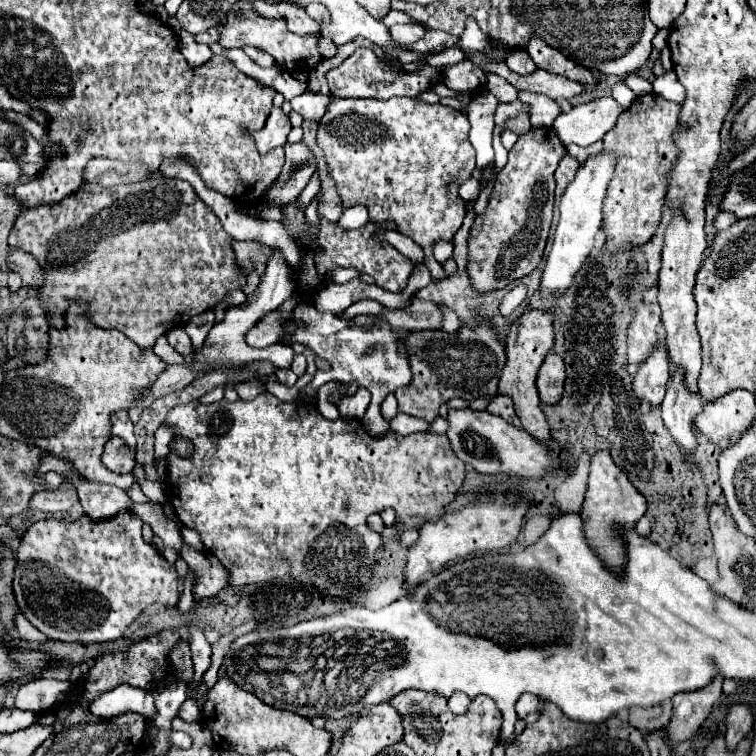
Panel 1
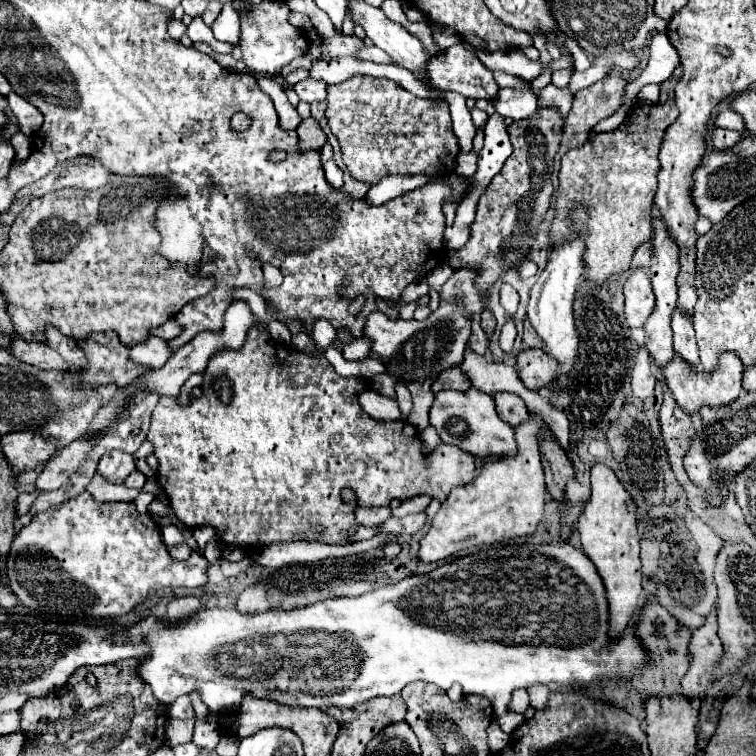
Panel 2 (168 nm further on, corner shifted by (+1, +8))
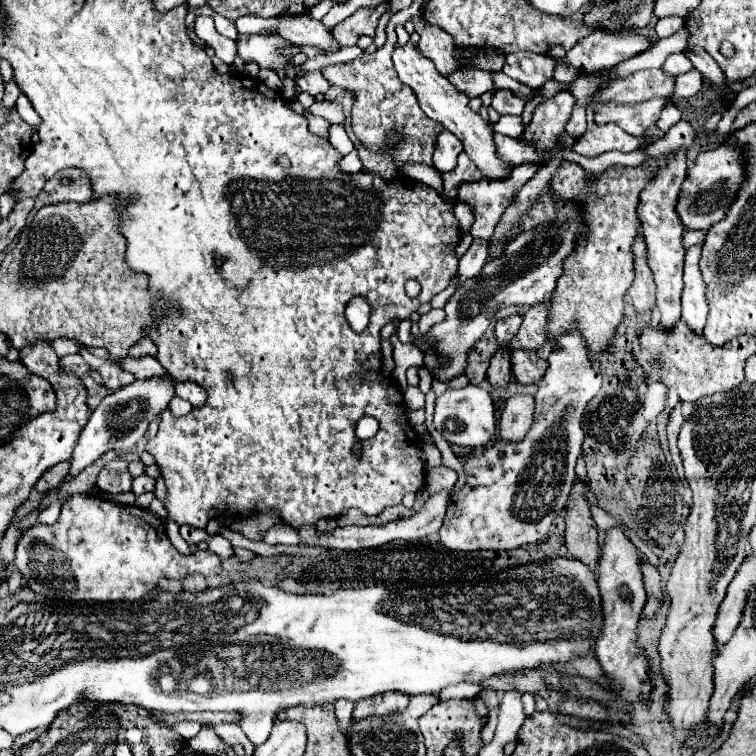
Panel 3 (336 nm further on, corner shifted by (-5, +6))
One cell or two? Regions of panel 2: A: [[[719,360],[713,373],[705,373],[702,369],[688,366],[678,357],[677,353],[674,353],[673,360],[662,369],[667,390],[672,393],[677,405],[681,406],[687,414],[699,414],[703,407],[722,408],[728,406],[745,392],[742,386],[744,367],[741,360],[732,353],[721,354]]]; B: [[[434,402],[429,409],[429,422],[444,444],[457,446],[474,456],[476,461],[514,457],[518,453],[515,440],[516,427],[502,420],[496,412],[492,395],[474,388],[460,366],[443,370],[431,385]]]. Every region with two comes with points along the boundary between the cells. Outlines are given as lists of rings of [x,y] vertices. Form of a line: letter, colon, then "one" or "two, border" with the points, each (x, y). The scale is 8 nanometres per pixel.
A: one
B: two, border (471, 387), (464, 391), (443, 388), (434, 395)

